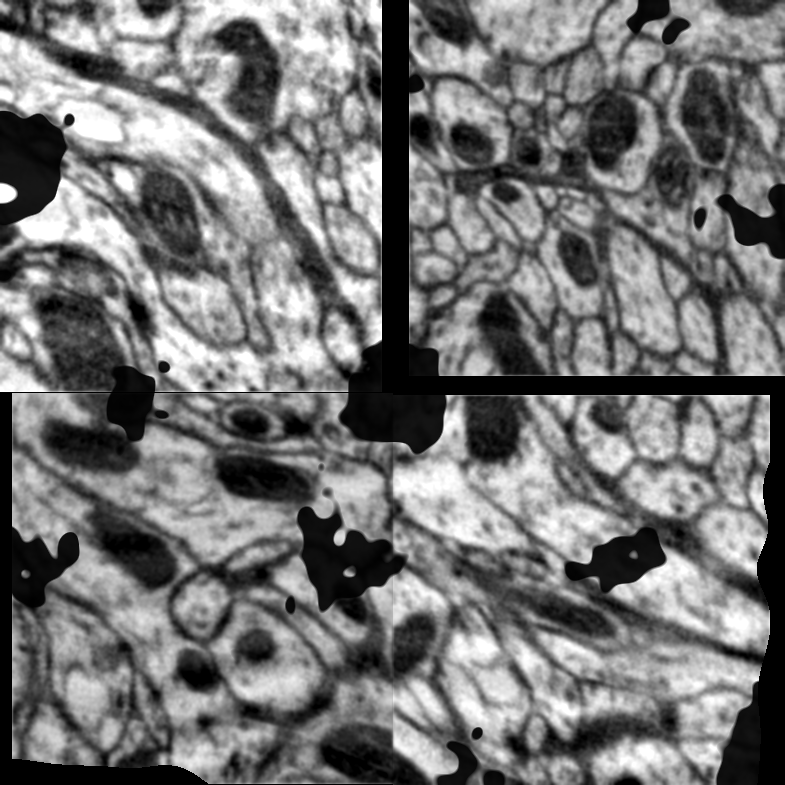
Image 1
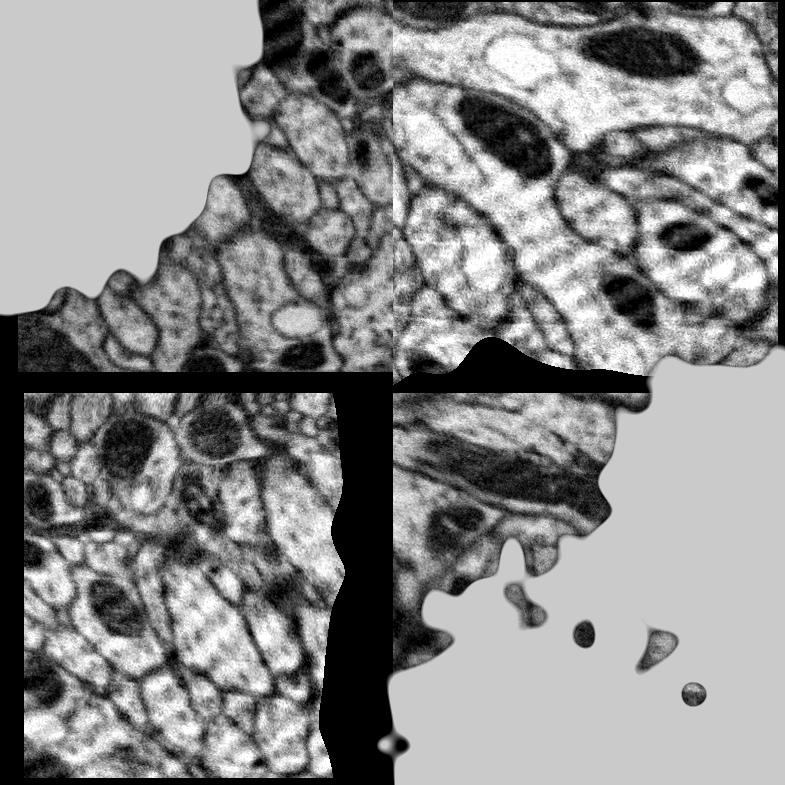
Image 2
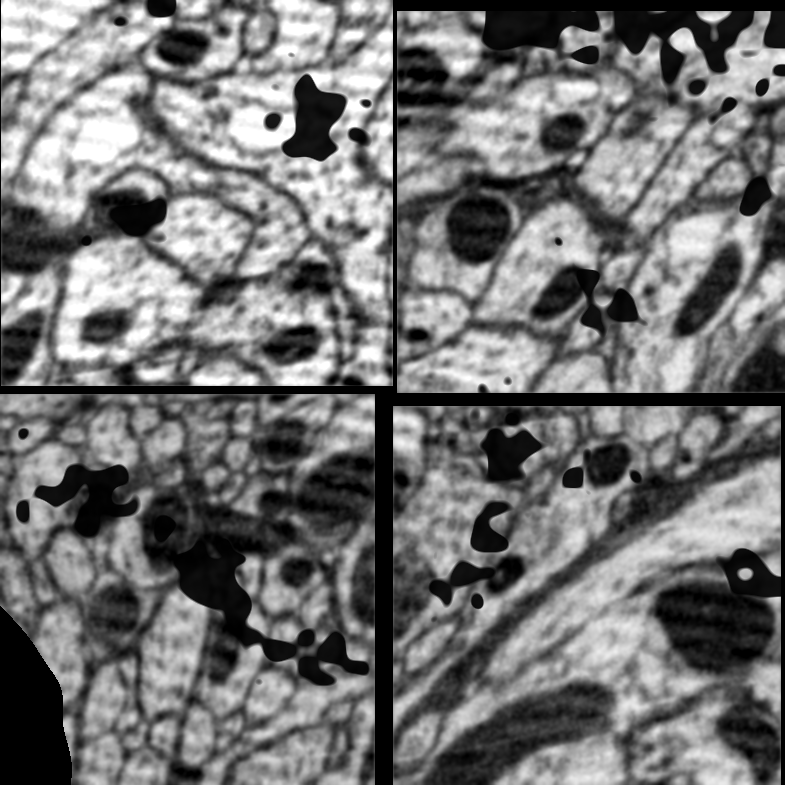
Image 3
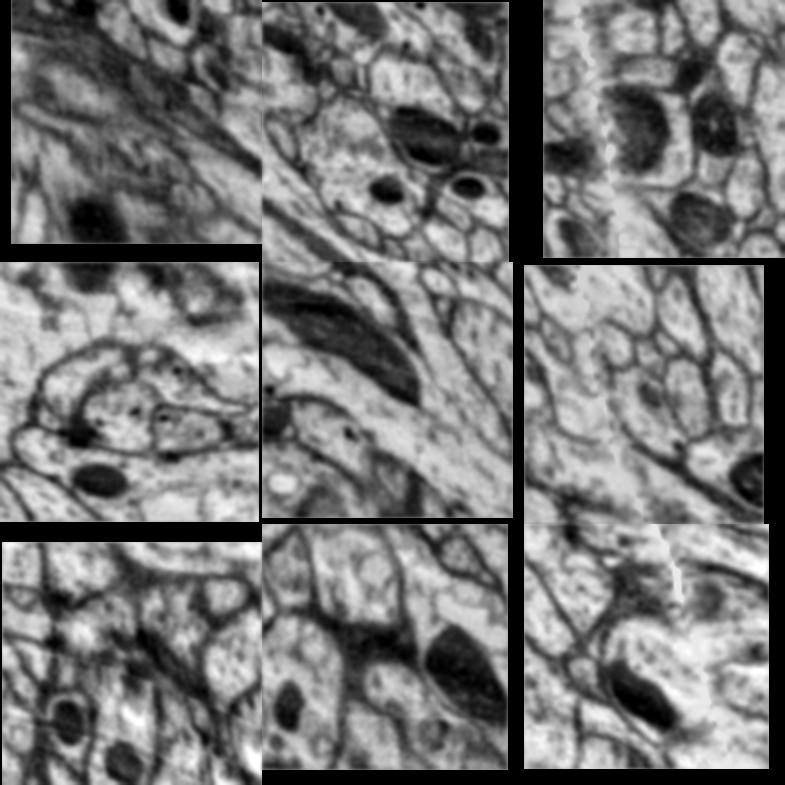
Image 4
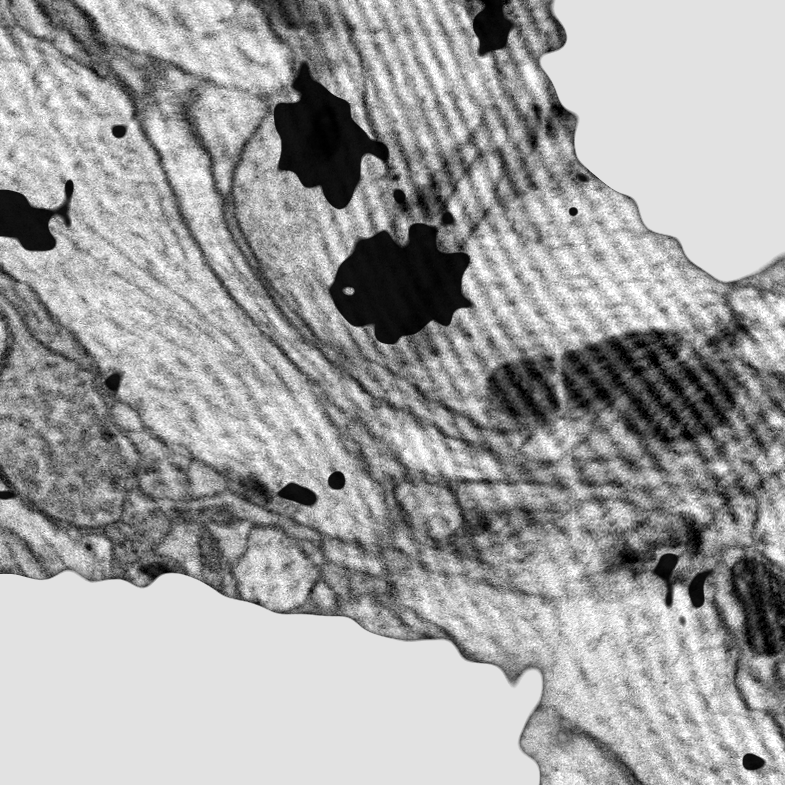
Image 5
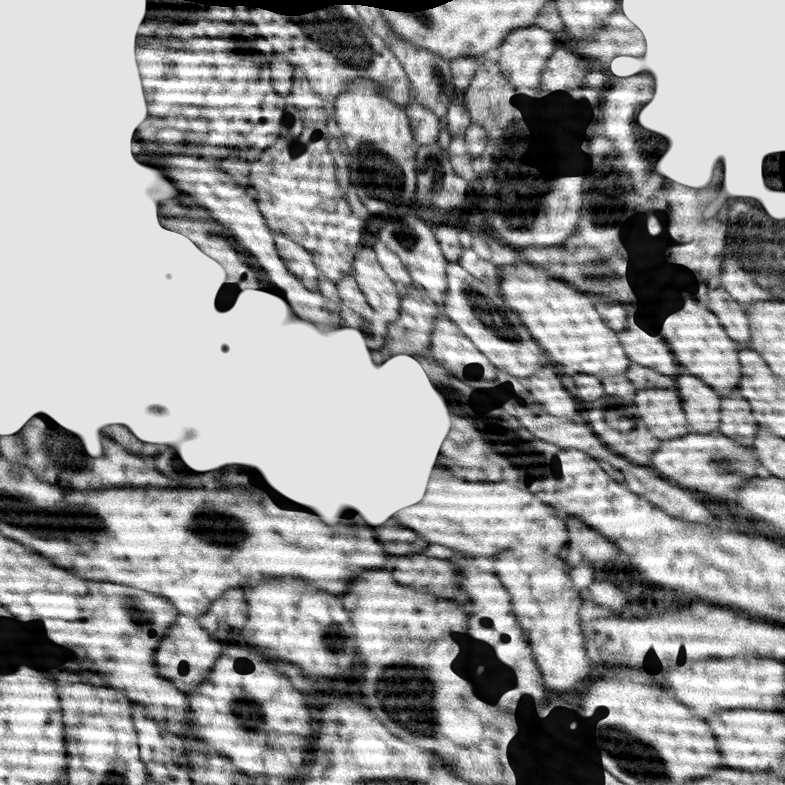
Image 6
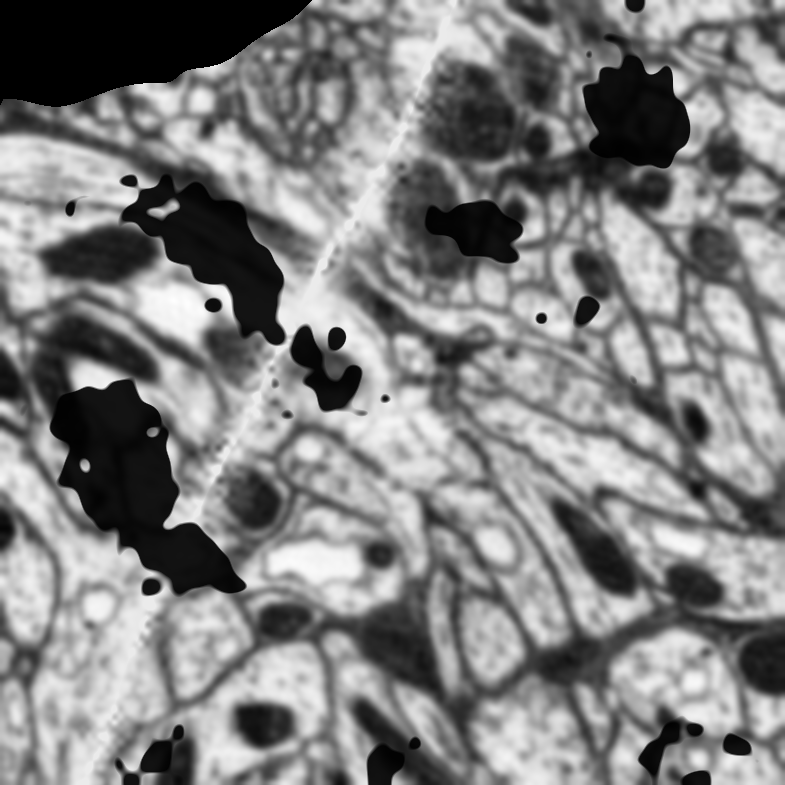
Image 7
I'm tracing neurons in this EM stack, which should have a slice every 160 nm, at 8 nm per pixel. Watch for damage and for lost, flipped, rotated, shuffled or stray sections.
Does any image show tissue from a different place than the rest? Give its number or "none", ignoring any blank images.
5

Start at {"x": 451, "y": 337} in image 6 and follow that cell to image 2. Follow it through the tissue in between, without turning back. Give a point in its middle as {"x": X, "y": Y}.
{"x": 68, "y": 649}

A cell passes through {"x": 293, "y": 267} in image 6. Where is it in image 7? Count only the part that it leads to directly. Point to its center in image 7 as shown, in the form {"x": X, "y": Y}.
{"x": 404, "y": 277}

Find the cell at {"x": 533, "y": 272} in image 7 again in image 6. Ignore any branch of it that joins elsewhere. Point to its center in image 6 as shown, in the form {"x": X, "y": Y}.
{"x": 413, "y": 333}

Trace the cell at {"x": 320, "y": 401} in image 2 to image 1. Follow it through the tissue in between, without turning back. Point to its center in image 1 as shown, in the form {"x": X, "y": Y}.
{"x": 784, "y": 81}

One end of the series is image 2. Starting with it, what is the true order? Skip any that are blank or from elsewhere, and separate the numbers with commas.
2, 1, 6, 4, 3, 7

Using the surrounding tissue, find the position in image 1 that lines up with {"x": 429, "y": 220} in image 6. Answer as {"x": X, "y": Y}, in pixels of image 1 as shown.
{"x": 523, "y": 173}

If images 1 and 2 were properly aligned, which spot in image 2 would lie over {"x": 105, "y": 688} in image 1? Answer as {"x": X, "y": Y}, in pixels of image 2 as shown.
{"x": 482, "y": 295}

